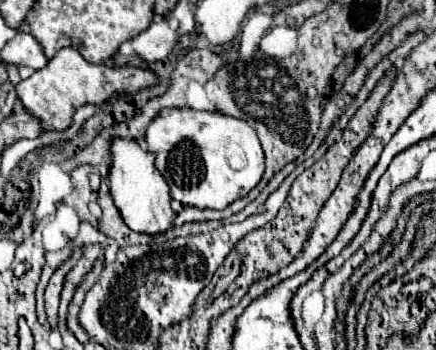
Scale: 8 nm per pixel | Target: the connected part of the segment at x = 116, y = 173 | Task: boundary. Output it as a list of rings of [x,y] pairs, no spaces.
[[[114,139],[112,143],[112,163],[108,173],[108,187],[118,207],[124,223],[136,231],[146,235],[166,233],[174,225],[174,211],[170,207],[170,189],[160,171],[154,165],[154,155],[144,151],[136,141]]]

